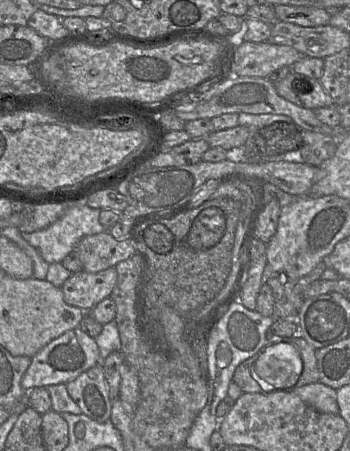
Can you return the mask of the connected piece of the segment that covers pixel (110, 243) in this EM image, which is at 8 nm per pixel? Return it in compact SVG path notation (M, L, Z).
M109 231L86 236L73 249L77 251L83 270L98 273L137 253L128 239L116 240Z

